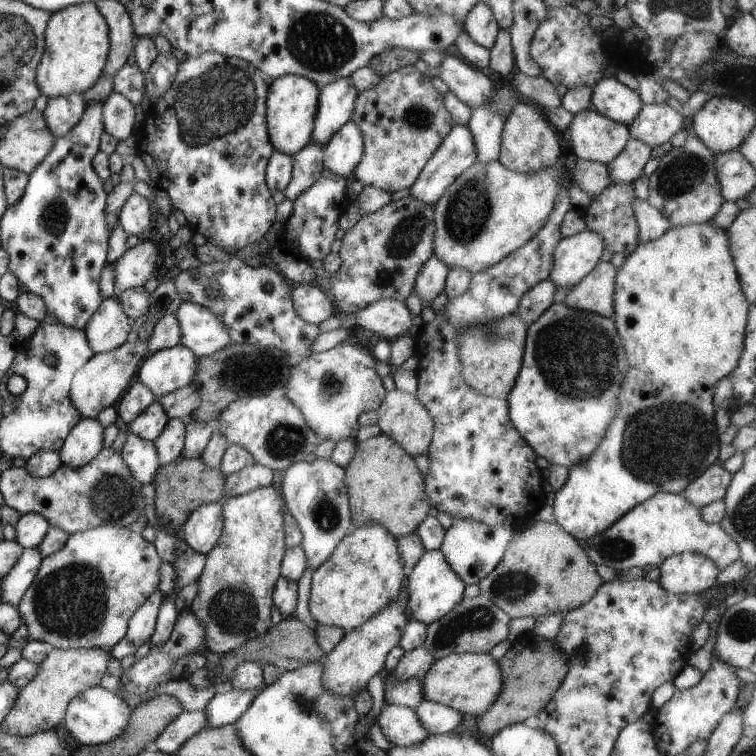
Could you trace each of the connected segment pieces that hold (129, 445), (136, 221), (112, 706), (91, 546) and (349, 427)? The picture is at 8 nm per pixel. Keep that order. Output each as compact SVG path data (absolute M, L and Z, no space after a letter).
M128 434L121 456L134 477L142 484L153 483L161 466L154 441Z
M133 193L122 206L119 223L129 236L139 235L150 227L151 214L149 200L144 196Z
M100 685L88 688L72 698L62 722L65 730L82 745L100 745L120 737L129 724L131 709L118 693L109 692Z
M106 524L70 535L62 549L43 558L34 583L17 607L28 627L27 642L41 641L53 649L104 647L110 651L126 635L136 610L158 589L162 562L154 544L128 527Z
M349 340L339 343L331 350L312 353L298 365L292 366L291 376L286 384L286 397L302 412L304 419L320 439L334 440L335 443L349 437L356 440L361 427L358 423L359 416L363 412L377 410L387 392L376 366L376 358L362 344L351 344Z

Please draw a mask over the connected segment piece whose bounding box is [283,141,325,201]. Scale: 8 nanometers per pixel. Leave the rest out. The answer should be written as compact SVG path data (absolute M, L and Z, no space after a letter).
M311 141L305 148L294 154L294 165L290 183L283 191L286 198L296 200L318 178L324 169L325 146L320 142Z

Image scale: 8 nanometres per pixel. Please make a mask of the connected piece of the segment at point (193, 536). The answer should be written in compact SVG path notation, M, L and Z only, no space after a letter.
M205 503L198 506L189 516L181 533L189 548L202 555L208 555L218 544L223 530L222 503Z

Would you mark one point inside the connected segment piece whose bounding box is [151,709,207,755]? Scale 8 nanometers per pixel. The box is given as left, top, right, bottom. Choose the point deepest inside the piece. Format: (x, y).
(188, 723)

